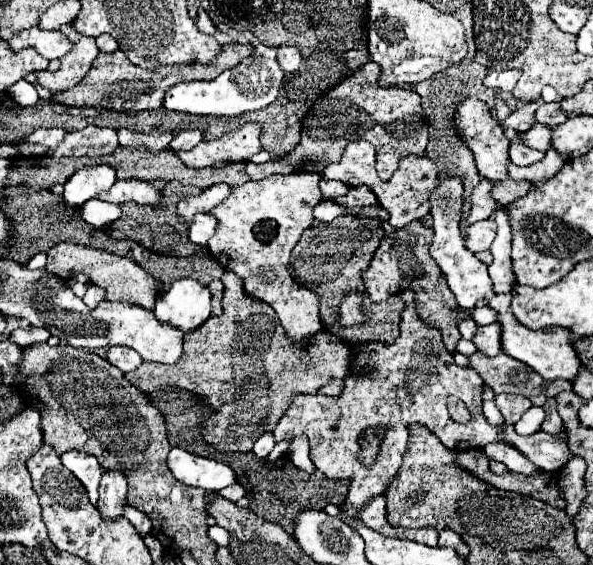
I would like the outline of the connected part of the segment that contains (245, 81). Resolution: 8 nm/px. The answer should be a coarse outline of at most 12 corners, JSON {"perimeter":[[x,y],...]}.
{"perimeter":[[249,55],[211,81],[165,93],[165,109],[243,115],[271,105],[277,59]]}

